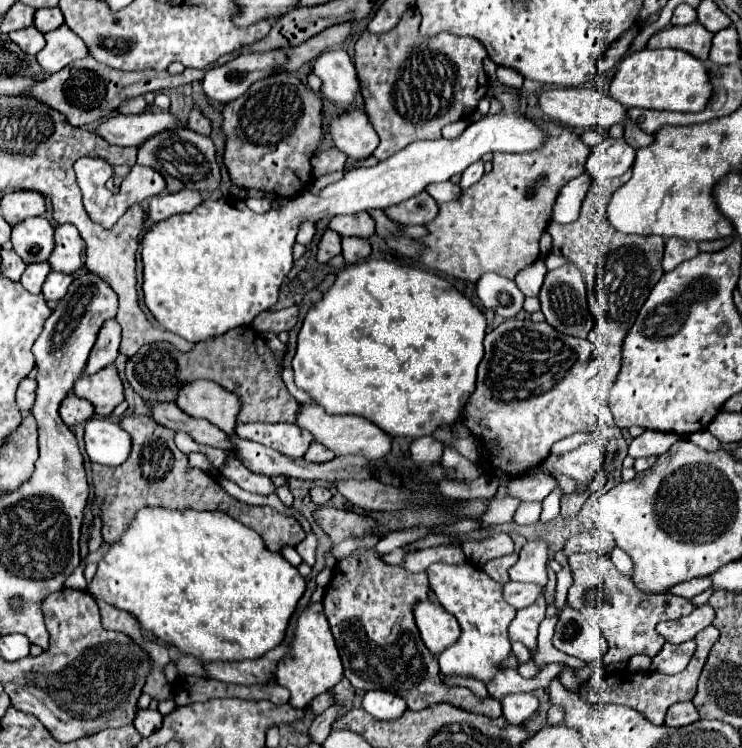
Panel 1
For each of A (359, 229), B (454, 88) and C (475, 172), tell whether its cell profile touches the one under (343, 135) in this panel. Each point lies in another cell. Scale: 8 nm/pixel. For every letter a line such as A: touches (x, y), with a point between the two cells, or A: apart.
A: apart
B: touches (374, 131)
C: apart

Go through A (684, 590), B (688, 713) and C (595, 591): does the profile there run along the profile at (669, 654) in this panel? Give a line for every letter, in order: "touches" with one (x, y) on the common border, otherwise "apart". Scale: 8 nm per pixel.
A: apart
B: apart
C: touches (660, 649)

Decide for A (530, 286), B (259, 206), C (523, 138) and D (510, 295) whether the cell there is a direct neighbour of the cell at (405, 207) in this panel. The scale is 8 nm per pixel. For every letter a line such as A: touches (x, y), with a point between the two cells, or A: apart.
A: apart
B: apart
C: touches (406, 199)
D: apart

